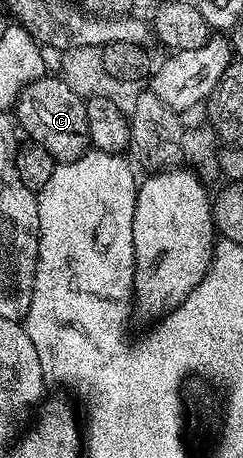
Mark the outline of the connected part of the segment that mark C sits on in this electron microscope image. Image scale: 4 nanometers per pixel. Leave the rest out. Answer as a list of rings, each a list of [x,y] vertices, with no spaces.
[[[39,77],[31,79],[26,88],[16,97],[18,115],[16,123],[26,130],[25,138],[38,143],[58,163],[71,163],[91,150],[88,133],[86,99],[78,96],[60,77]]]

